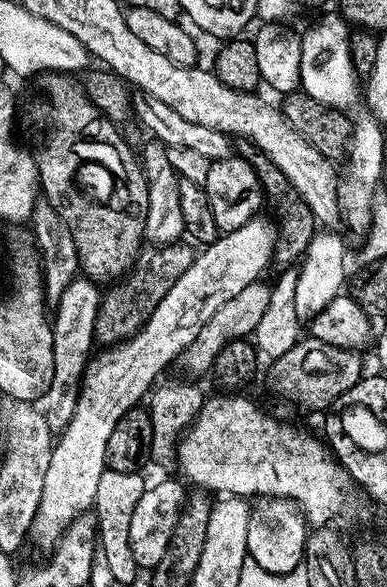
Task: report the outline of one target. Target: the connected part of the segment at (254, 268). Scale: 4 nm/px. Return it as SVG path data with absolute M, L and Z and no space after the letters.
M257 216L240 226L239 230L223 233L213 243L203 247L195 260L172 284L168 294L160 300L160 305L152 312L145 325L136 335L122 341L118 345L109 345L89 361L78 391L78 401L71 421L55 439L52 458L48 462L48 474L44 474L44 490L40 490L40 506L36 510L36 518L30 527L29 539L35 540L45 550L53 549L54 545L68 530L68 526L78 516L89 513L94 507L96 485L100 483L100 474L106 472L105 450L112 430L124 414L139 407L147 399L148 393L155 387L158 375L179 359L186 348L195 340L196 335L204 328L204 324L212 318L224 302L230 301L240 294L244 287L255 283L259 276L271 263L274 254L277 227L275 223Z

